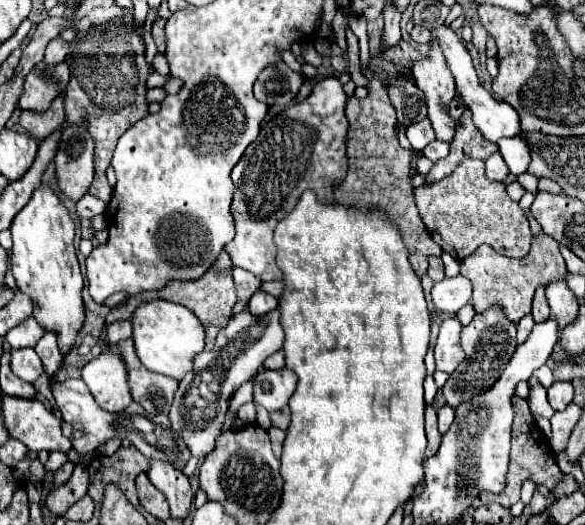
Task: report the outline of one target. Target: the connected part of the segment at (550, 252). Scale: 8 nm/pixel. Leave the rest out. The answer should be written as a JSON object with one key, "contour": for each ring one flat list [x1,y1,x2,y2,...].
{"contour":[[541,232,539,236,533,238,529,254,519,260,507,258,489,246,479,246,467,260,461,260,461,274,473,282,471,304,477,314,497,304,503,310,503,314,517,324,523,316,531,312,531,300,535,288,541,284,549,284,555,278,565,278,567,268,559,244,551,236,545,236]]}

